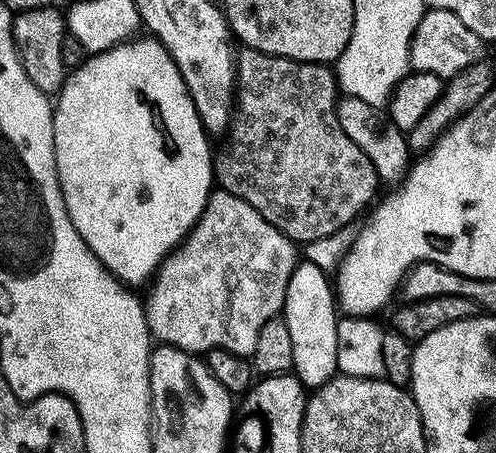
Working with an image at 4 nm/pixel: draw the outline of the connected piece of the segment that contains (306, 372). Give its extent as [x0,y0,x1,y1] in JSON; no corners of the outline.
[280,262,340,389]

